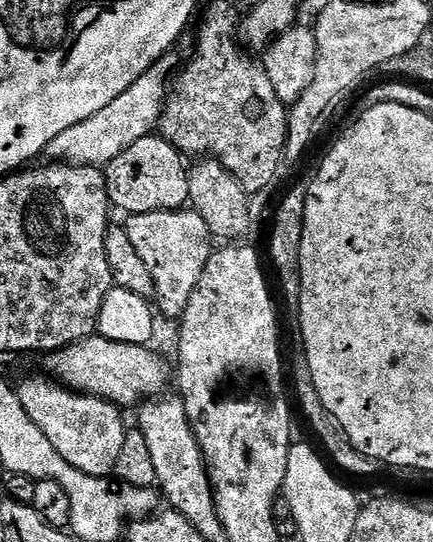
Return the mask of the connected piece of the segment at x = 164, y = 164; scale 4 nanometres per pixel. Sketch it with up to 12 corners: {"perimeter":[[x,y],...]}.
{"perimeter":[[154,133],[104,168],[126,216],[189,203],[182,152]]}

